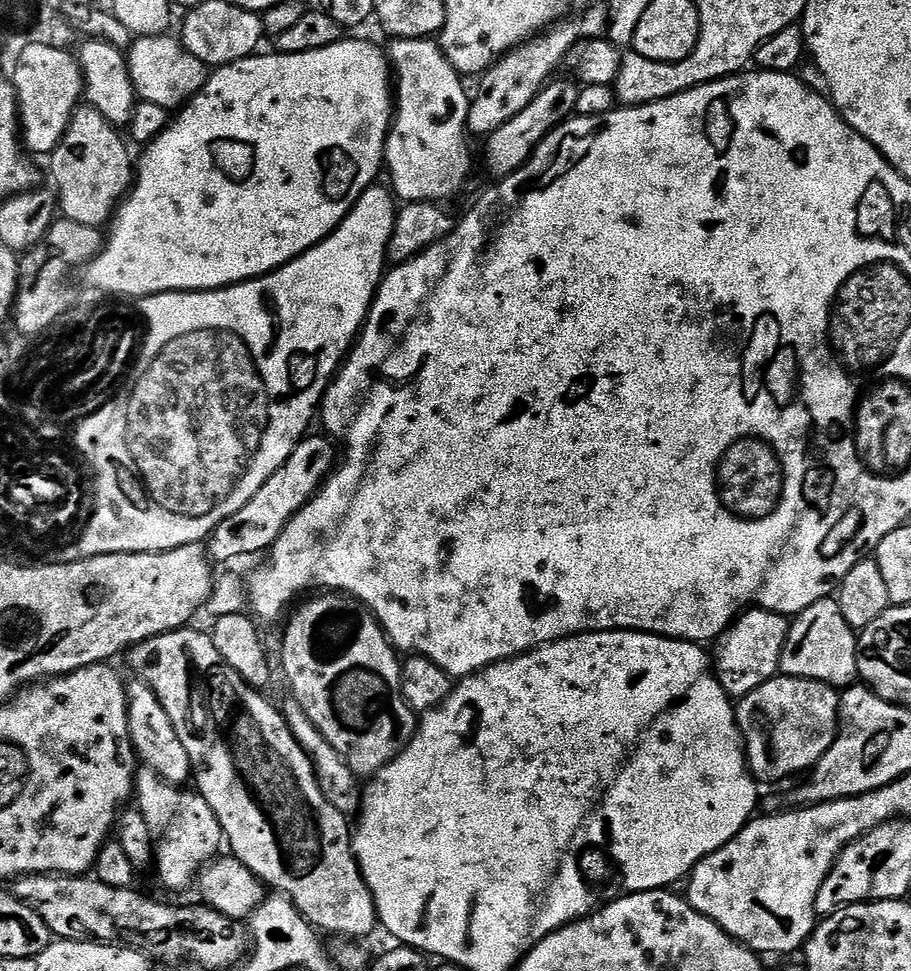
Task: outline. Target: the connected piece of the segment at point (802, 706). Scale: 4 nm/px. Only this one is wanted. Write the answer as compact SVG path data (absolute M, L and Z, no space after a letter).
M777 674L758 690L739 697L736 721L744 739L748 770L757 781L784 780L813 769L840 729L840 692L817 680Z

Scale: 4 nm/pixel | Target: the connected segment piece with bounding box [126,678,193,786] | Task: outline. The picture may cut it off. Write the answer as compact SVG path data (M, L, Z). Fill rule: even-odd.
M135 678L127 681L126 691L128 693L128 733L139 763L145 768L154 770L156 777L165 784L187 785L193 779L190 754L186 754L186 746L178 742L178 734L170 722L170 717L166 715L166 710L162 710L158 696L154 694L154 690L150 690L150 686L146 686L146 682Z

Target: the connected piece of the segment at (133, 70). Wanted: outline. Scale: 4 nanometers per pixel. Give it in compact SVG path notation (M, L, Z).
M172 34L133 39L126 55L130 78L137 97L169 110L183 108L202 90L202 86L206 86L210 75L209 65L194 58L194 54L190 54L184 48L183 42Z

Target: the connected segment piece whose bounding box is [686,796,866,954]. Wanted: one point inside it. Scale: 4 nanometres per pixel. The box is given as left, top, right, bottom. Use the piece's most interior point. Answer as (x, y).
(761, 887)

